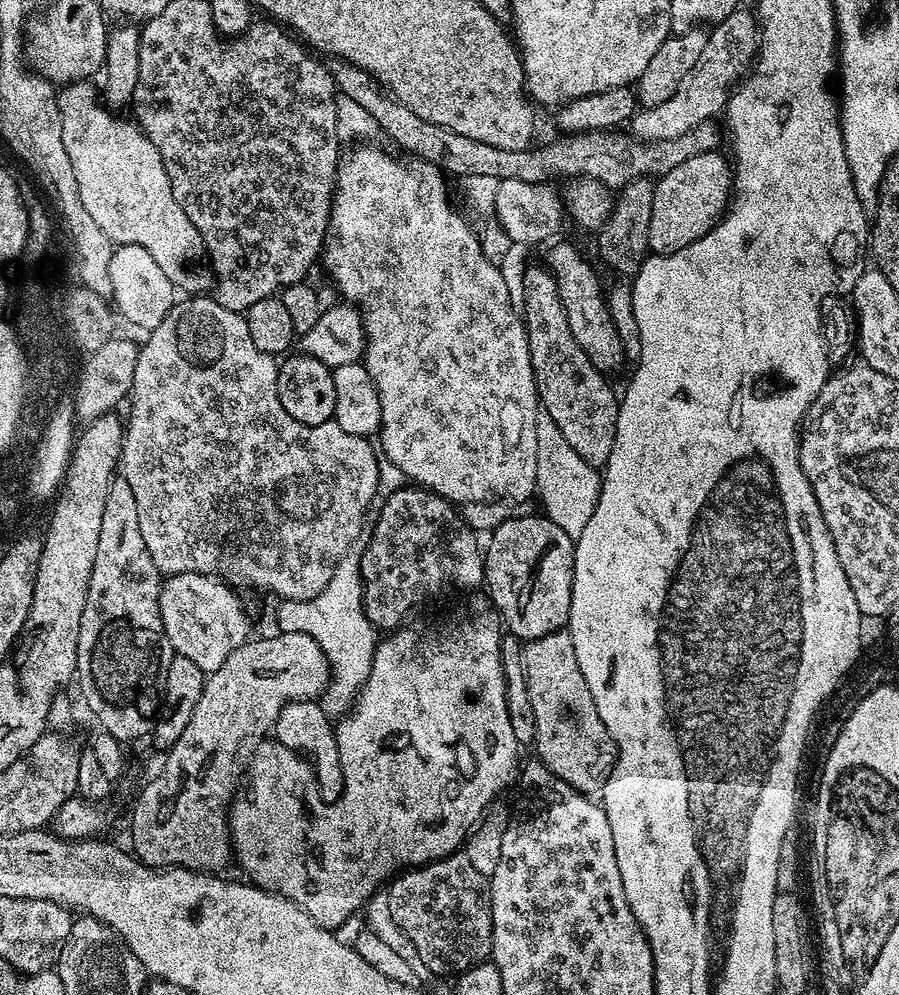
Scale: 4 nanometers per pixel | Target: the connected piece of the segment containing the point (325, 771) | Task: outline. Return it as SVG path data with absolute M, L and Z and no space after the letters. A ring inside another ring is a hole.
M291 700L278 714L274 725L274 739L276 743L300 753L310 761L316 790L324 803L333 804L344 793L342 762L338 754L336 729L319 702L316 700Z

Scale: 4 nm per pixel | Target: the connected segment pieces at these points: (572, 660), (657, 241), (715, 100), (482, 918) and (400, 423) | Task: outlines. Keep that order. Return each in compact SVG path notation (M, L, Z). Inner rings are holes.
M561 630L537 640L529 640L523 645L523 654L526 690L530 694L530 706L534 706L535 755L553 774L562 778L562 782L574 786L574 790L578 790L583 796L595 797L603 793L608 775L616 765L618 753L610 730L602 722L602 718L598 718L590 686L586 686L586 678L582 678L582 669L579 668L578 658L574 655L572 635Z
M719 151L700 152L655 181L654 204L650 206L648 247L653 255L664 256L690 246L711 230L724 215L733 195L733 169Z
M751 11L731 12L708 32L708 41L698 62L678 82L678 88L653 108L640 108L630 121L631 135L638 140L665 140L678 138L706 120L719 117L728 102L728 94L734 85L749 71L760 43L758 20Z
M457 850L451 856L444 856L440 860L431 860L429 864L421 864L403 869L399 874L392 877L387 885L386 891L389 894L389 906L391 917L394 922L401 928L402 933L406 934L406 938L410 938L410 942L414 944L418 955L422 962L425 963L427 971L433 976L452 976L451 978L459 977L460 973L470 970L474 966L485 963L492 955L492 885L489 877L483 876L477 868L471 864L470 858L466 858L463 850Z
M356 148L345 155L336 170L336 182L332 193L330 235L322 249L322 265L330 279L336 283L343 299L359 309L366 338L362 363L378 390L378 406L381 407L379 451L402 474L419 487L428 489L456 506L464 503L490 503L495 500L517 501L529 499L537 491L537 439L535 438L535 414L538 407L536 375L530 362L530 350L526 342L526 330L521 313L512 309L512 296L504 276L491 264L489 253L482 250L479 238L471 223L452 205L448 197L445 173L433 164L419 158L409 159L409 164L395 160L380 148Z

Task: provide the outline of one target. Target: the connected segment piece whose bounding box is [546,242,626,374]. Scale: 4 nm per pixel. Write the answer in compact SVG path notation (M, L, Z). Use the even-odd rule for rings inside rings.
M568 242L553 243L548 252L546 267L552 273L558 286L558 298L562 302L562 310L566 312L566 322L570 322L570 334L574 334L574 342L582 346L586 358L599 372L613 374L626 364L621 338L611 321L610 310L605 300L605 289L591 264L582 256L574 245Z

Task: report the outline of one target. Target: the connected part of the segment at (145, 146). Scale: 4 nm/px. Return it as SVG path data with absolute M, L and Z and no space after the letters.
M77 82L61 87L56 94L56 105L58 106L58 114L62 122L62 143L66 146L66 154L70 154L70 166L74 166L74 178L78 182L78 198L82 198L82 206L86 206L86 214L90 214L90 218L94 218L94 223L101 228L102 234L106 234L106 238L110 238L113 245L133 244L134 246L142 246L142 250L150 250L154 262L158 262L158 266L166 274L166 278L170 278L170 282L181 293L207 293L213 287L214 277L209 265L204 261L206 256L204 243L194 226L194 222L190 222L190 218L186 218L182 206L178 206L178 198L174 198L174 190L170 186L170 178L166 174L166 166L162 162L162 158L158 154L154 142L150 142L150 138L146 138L146 134L140 129L140 125L131 119L128 119L129 121L115 120L112 117L115 115L102 103L101 97L98 95L97 85L95 88L92 82Z

